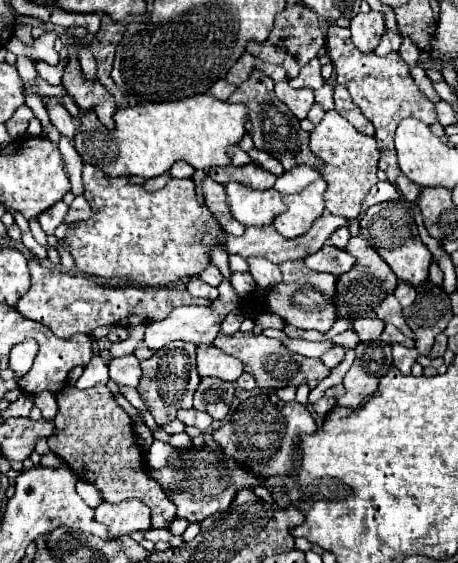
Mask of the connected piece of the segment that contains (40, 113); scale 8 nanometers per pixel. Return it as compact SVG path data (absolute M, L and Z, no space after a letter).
M24 94L25 104L32 109L34 115L41 122L43 128L43 135L47 136L47 128L51 124L48 113L43 106L43 102L40 97L35 94Z

